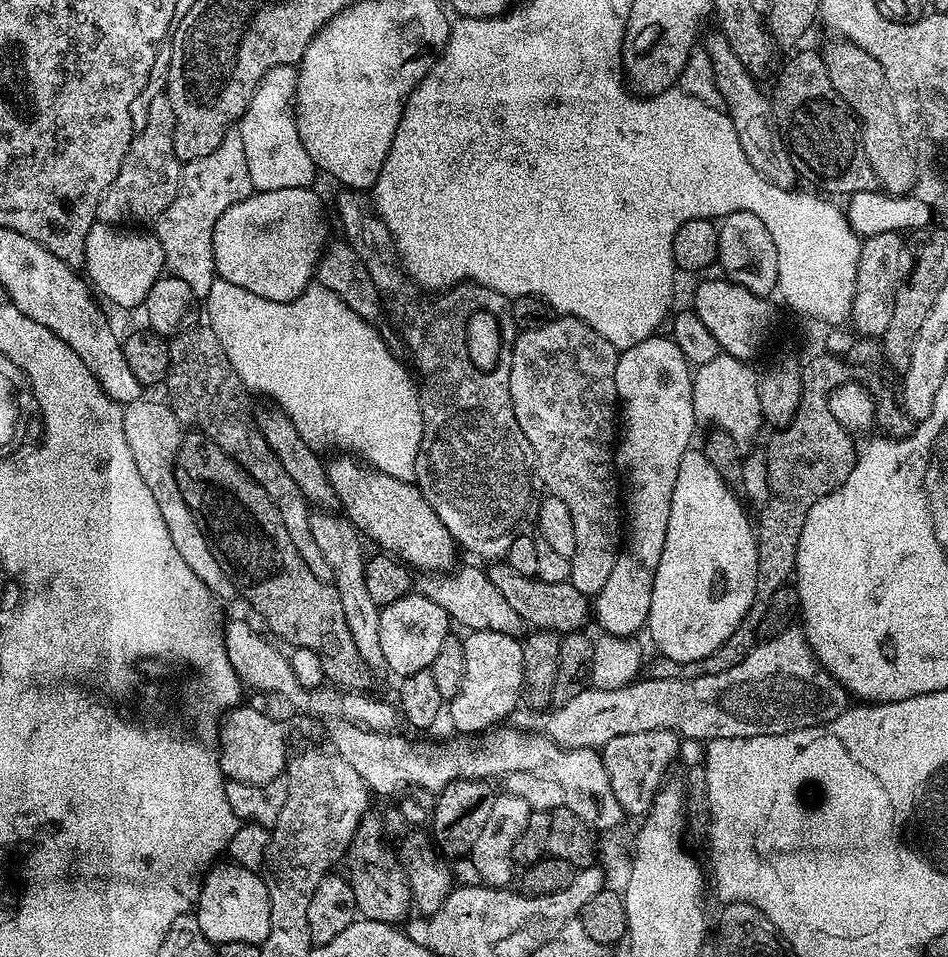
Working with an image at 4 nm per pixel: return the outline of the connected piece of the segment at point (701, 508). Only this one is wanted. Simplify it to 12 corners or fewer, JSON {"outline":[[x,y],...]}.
{"outline":[[703,450],[678,462],[646,633],[706,658],[756,599],[756,529]]}

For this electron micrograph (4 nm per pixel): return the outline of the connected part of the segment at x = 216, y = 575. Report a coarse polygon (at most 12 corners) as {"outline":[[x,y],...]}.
{"outline":[[167,403],[123,405],[142,482],[186,566],[234,596],[176,481],[182,425]]}

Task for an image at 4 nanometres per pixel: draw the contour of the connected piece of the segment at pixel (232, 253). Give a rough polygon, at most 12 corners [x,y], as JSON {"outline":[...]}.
{"outline":[[315,187],[253,191],[214,226],[217,277],[290,302],[330,240]]}

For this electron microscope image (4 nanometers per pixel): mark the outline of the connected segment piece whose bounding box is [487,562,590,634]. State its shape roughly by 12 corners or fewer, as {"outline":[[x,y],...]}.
{"outline":[[507,562],[488,580],[529,629],[579,632],[590,600],[571,582],[542,582]]}

